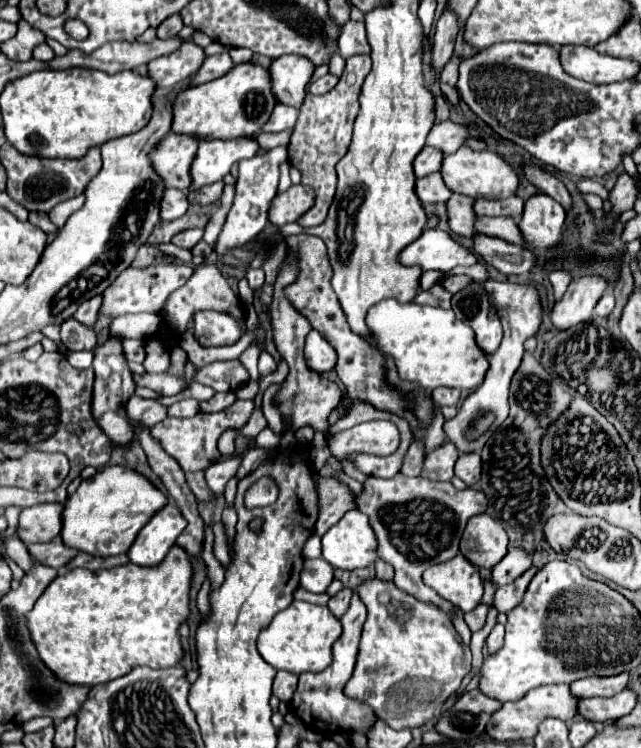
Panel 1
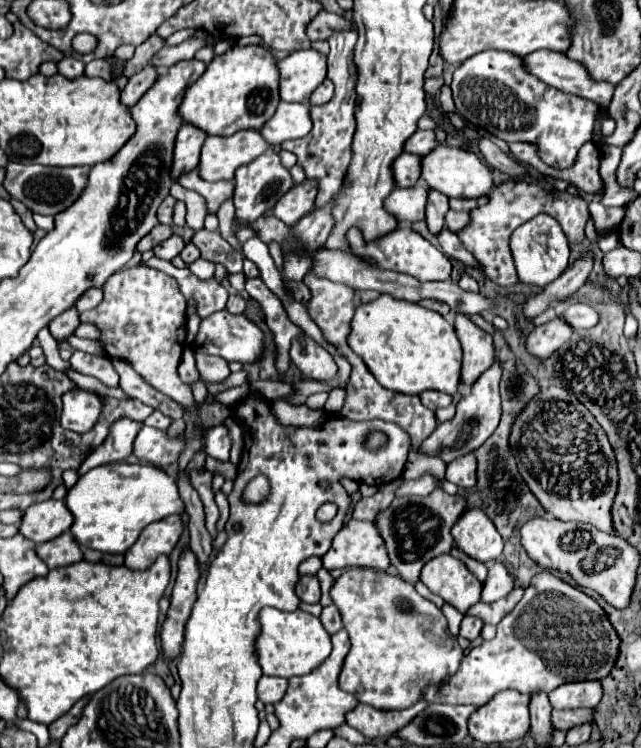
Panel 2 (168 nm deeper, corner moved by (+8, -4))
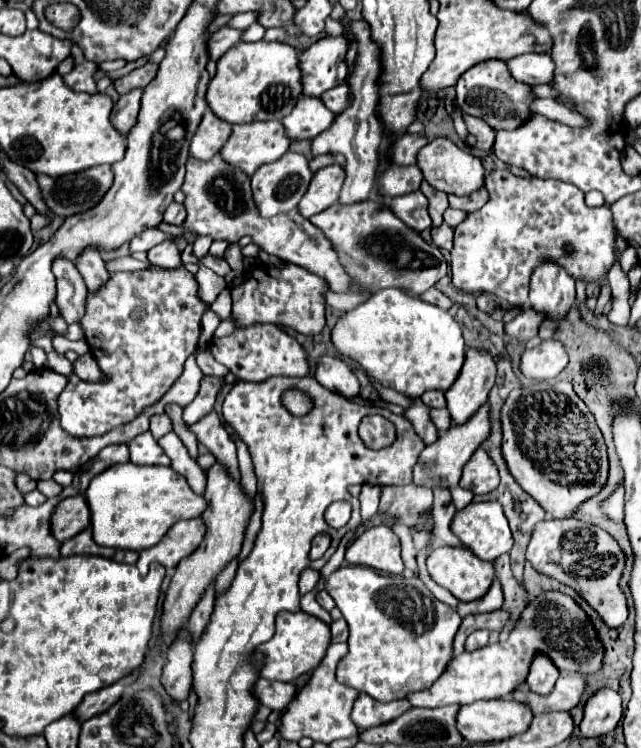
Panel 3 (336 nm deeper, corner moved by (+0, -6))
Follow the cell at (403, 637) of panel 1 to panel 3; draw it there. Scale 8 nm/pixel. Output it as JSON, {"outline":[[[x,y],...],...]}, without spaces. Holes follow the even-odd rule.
{"outline":[[[340,566],[326,580],[326,592],[334,598],[340,608],[348,628],[348,654],[340,660],[336,670],[338,682],[366,692],[376,700],[402,700],[410,692],[428,688],[452,660],[452,640],[460,628],[462,618],[456,610],[440,602],[424,582],[414,578],[404,578],[400,574],[380,574],[368,566]]]}

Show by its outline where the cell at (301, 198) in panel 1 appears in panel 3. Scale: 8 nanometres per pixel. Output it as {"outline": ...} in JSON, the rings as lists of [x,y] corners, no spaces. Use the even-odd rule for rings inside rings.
{"outline":[[[340,164],[320,168],[314,174],[308,192],[304,194],[304,200],[300,200],[298,204],[300,214],[310,218],[336,204],[342,184],[344,184],[344,168]]]}

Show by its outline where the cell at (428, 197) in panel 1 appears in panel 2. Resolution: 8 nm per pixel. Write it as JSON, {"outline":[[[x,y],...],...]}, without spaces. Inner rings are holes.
{"outline":[[[416,184],[410,188],[396,188],[384,202],[384,206],[400,218],[398,222],[418,222],[424,220],[424,210],[428,204],[428,186]]]}

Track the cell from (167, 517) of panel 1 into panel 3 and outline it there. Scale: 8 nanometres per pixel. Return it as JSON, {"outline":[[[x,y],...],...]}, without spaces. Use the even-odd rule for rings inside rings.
{"outline":[[[202,518],[182,520],[174,524],[156,546],[140,552],[140,558],[136,562],[140,574],[148,572],[148,566],[152,562],[160,562],[164,568],[176,568],[182,558],[190,556],[200,546],[204,534],[206,526]]]}

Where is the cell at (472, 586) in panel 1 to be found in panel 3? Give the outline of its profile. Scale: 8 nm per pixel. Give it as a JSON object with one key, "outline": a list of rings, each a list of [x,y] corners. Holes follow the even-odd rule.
{"outline":[[[438,546],[438,548],[434,548],[428,556],[428,572],[430,572],[434,582],[438,582],[446,590],[450,590],[460,602],[472,602],[472,600],[478,600],[480,596],[484,596],[488,592],[488,588],[492,586],[492,580],[496,576],[492,562],[476,558],[472,554],[472,550],[462,548],[462,546]]]}

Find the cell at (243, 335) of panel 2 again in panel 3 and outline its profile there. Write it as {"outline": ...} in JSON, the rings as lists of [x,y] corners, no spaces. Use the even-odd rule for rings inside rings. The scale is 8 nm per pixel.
{"outline":[[[256,324],[252,328],[240,328],[226,338],[212,340],[210,350],[214,358],[224,364],[236,378],[248,382],[268,380],[270,376],[308,376],[310,362],[306,350],[274,324]]]}

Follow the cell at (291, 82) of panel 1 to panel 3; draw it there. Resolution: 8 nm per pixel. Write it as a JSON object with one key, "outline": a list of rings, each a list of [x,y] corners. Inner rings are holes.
{"outline":[[[346,34],[322,36],[300,54],[300,70],[306,96],[322,96],[326,90],[338,86],[338,66],[342,66],[342,82],[346,82],[348,44],[350,42]]]}

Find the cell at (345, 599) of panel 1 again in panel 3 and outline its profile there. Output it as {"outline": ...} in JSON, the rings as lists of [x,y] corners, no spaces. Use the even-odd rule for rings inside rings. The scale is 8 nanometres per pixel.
{"outline":[[[344,618],[336,620],[330,624],[330,634],[332,634],[332,642],[346,642],[348,640],[348,624]]]}

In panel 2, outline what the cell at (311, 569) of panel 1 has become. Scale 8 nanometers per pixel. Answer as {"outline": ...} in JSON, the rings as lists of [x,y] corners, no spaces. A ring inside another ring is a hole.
{"outline":[[[300,576],[298,584],[296,584],[296,596],[302,602],[318,602],[320,600],[320,582],[318,576]]]}

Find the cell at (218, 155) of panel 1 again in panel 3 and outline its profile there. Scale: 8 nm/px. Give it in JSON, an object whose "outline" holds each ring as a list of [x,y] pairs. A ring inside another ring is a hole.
{"outline":[[[278,120],[234,124],[232,134],[220,154],[226,162],[252,176],[256,168],[266,162],[274,162],[288,152],[290,142],[292,140],[286,136],[284,126]]]}

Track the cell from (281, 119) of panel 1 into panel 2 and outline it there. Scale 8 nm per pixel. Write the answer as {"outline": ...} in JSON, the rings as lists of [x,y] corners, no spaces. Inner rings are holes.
{"outline":[[[280,102],[274,118],[266,122],[260,130],[264,140],[268,144],[282,144],[286,140],[302,138],[310,132],[312,122],[308,114],[306,104],[290,104],[290,102]]]}

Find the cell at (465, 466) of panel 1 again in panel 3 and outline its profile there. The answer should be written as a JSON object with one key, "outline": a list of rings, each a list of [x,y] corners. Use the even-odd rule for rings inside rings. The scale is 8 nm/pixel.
{"outline":[[[478,448],[476,456],[472,456],[468,464],[464,464],[464,472],[459,481],[460,488],[470,490],[472,494],[488,494],[496,490],[498,484],[500,484],[500,476],[496,464],[482,448]]]}

